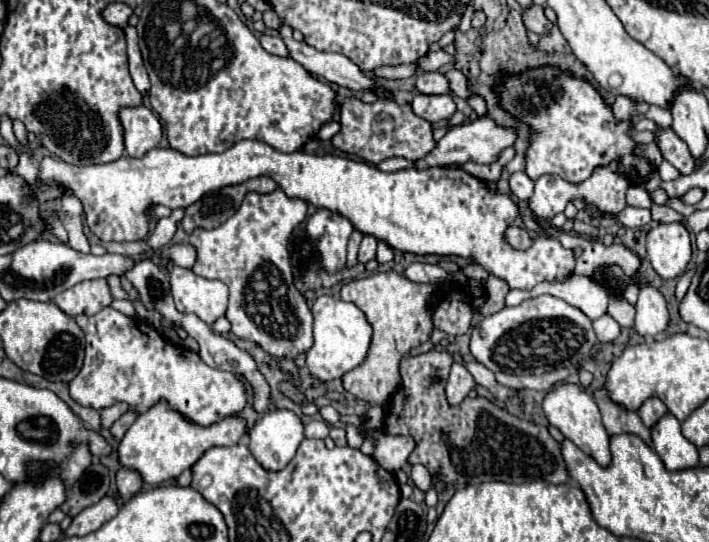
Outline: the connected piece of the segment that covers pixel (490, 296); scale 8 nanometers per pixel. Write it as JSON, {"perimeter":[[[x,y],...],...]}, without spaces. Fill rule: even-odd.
{"perimeter":[[[490,277],[484,289],[488,289],[486,291],[486,305],[480,309],[480,313],[484,313],[484,315],[498,313],[504,307],[504,297],[510,291],[510,287],[506,285],[506,281],[502,281],[498,277]]]}

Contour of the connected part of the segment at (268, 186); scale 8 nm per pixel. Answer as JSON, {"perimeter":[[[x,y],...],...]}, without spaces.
{"perimeter":[[[256,177],[240,185],[222,187],[210,195],[204,195],[194,205],[186,207],[182,227],[186,229],[186,233],[190,233],[194,227],[204,227],[204,229],[218,227],[238,211],[246,193],[254,191],[264,195],[264,193],[272,193],[274,189],[276,189],[276,183],[270,177]]]}

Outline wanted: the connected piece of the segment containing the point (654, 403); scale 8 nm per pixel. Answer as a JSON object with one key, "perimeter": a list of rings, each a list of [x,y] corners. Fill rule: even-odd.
{"perimeter":[[[656,397],[648,399],[648,401],[638,409],[638,415],[640,415],[640,419],[644,421],[646,427],[654,427],[654,425],[658,423],[658,419],[664,417],[666,413],[668,413],[666,405],[664,405],[660,399],[656,399]]]}

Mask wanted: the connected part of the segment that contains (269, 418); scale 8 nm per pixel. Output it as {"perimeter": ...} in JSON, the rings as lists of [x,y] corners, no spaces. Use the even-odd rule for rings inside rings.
{"perimeter":[[[288,409],[264,413],[248,433],[254,459],[270,471],[284,469],[304,439],[304,423]]]}

